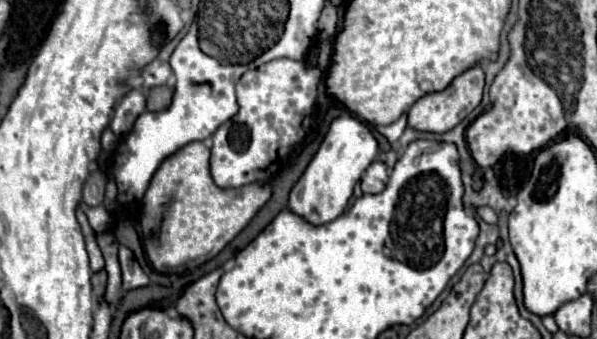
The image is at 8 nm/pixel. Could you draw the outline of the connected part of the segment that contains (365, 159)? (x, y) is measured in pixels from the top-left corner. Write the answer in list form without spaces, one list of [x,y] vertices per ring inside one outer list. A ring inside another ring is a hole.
[[[345,113],[345,117],[341,115],[331,123],[331,129],[327,131],[319,151],[307,165],[301,179],[291,189],[287,209],[295,215],[301,215],[307,223],[315,227],[331,223],[345,211],[355,185],[359,183],[365,169],[375,161],[375,157],[377,157],[377,141],[371,135],[369,127],[363,125],[359,119],[355,119],[351,113]]]

